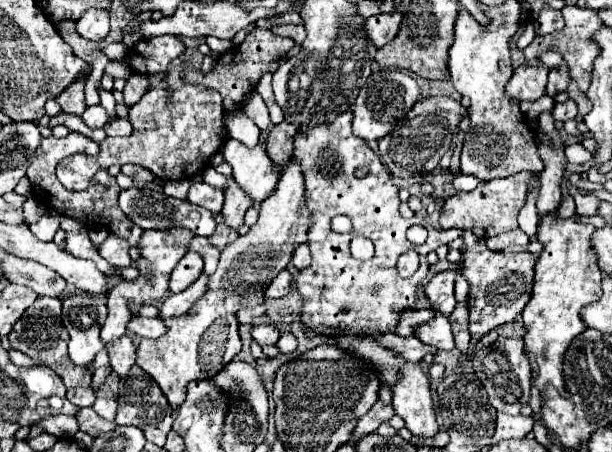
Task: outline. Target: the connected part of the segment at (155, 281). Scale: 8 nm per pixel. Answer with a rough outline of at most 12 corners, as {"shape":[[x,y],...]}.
{"shape":[[144,230],[139,276],[107,292],[101,340],[127,332],[131,304],[161,300],[195,234]]}

